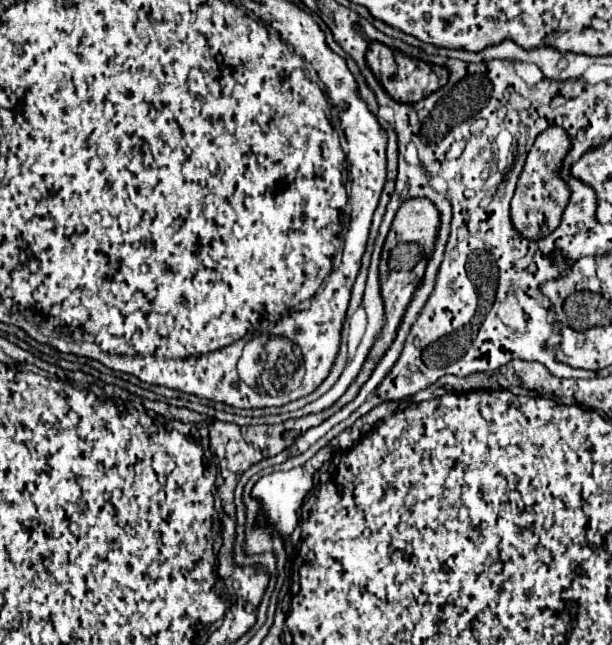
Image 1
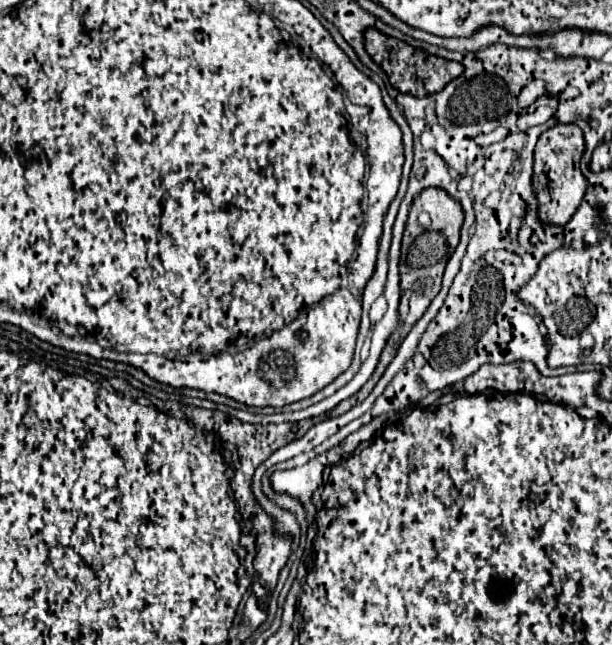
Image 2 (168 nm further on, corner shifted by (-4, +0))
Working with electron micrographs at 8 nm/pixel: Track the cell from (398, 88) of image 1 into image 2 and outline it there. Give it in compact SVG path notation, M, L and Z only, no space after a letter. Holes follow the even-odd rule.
M369 28L365 32L365 50L373 58L373 62L385 70L385 74L389 76L389 82L395 90L399 90L403 94L417 96L417 98L441 92L451 80L455 80L463 72L463 66L459 62L431 56L423 50L415 50L413 46L409 46L397 38L389 38L375 28Z

